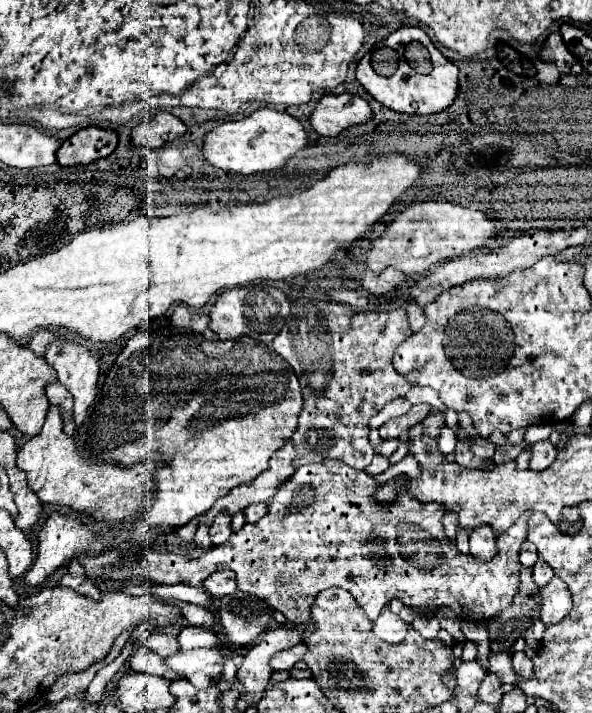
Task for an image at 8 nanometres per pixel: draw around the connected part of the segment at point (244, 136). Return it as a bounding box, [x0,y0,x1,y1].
[203,108,309,174]

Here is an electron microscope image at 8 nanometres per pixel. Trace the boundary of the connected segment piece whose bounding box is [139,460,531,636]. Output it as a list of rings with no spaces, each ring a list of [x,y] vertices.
[[[339,460],[301,466],[293,476],[289,476],[289,480],[285,480],[285,484],[279,484],[273,500],[267,504],[267,514],[259,522],[245,524],[241,532],[231,534],[231,538],[221,544],[221,548],[217,546],[215,550],[195,560],[187,560],[179,554],[159,554],[153,552],[153,549],[146,549],[139,558],[139,564],[151,582],[183,582],[189,586],[201,586],[203,580],[215,570],[229,568],[237,574],[239,590],[265,600],[271,608],[277,608],[291,624],[307,622],[305,636],[313,630],[311,604],[315,596],[321,590],[333,586],[349,590],[369,620],[377,620],[383,606],[387,606],[393,598],[401,598],[403,604],[421,608],[423,612],[433,612],[439,606],[449,606],[457,618],[477,622],[485,622],[511,606],[511,600],[519,588],[519,548],[527,538],[527,520],[531,512],[523,512],[507,532],[495,538],[497,554],[493,560],[485,562],[473,554],[461,554],[457,550],[455,542],[445,536],[445,528],[441,524],[445,512],[441,512],[437,504],[421,504],[419,500],[413,500],[413,496],[405,492],[409,482],[407,476],[397,476],[395,480],[401,480],[401,500],[397,500],[397,504],[389,504],[389,508],[381,508],[381,504],[373,504],[373,500],[369,500],[369,496],[373,496],[373,492],[385,484],[379,482],[377,476],[365,470],[349,468]]]

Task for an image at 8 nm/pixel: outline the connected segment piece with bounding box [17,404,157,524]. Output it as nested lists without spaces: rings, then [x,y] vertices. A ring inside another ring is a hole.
[[[51,404],[47,410],[43,430],[27,440],[23,448],[19,448],[17,468],[27,474],[27,484],[41,502],[69,506],[107,524],[121,522],[123,518],[133,516],[143,508],[149,492],[155,490],[153,476],[157,470],[153,460],[145,460],[133,468],[121,468],[113,464],[97,464],[85,458],[75,450],[73,438],[63,434],[59,408],[55,404]]]

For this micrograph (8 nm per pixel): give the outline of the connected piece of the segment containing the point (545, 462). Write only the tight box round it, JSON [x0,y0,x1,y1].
[529,440,557,470]

